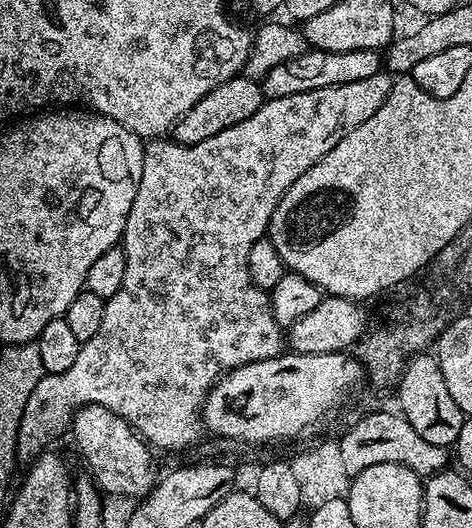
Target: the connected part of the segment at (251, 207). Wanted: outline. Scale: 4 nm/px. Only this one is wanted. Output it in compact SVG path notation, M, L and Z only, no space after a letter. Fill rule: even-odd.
M383 70L372 74L372 78L363 78L360 82L348 82L348 86L324 86L324 90L308 90L304 94L288 94L288 98L266 100L260 106L260 110L252 114L252 118L244 118L244 122L236 122L236 126L228 126L228 130L220 130L220 134L215 134L204 142L183 146L175 144L170 138L151 139L142 150L140 186L136 190L136 198L132 201L132 210L128 210L128 222L124 226L120 241L126 259L124 286L120 286L114 297L106 301L104 323L100 326L100 330L96 330L95 336L88 338L88 342L82 345L80 354L76 354L76 362L72 362L72 366L64 374L59 376L47 374L40 378L40 382L36 382L36 390L32 390L32 395L28 397L28 406L24 406L24 414L20 418L17 459L31 462L42 455L53 445L50 443L57 436L62 436L65 432L67 435L75 411L85 408L87 404L104 406L120 414L134 427L135 432L155 449L167 448L170 452L178 452L181 448L192 447L201 438L202 432L204 433L202 407L206 405L206 395L218 383L223 373L245 364L283 355L284 352L284 330L272 314L267 289L255 286L248 274L248 250L252 250L252 242L261 240L267 235L272 210L276 210L280 198L284 198L284 190L288 190L288 186L292 186L292 182L296 182L296 178L300 178L304 170L316 166L316 162L320 162L320 158L324 158L324 154L328 154L328 150L332 150L332 146L336 146L336 142L340 142L340 138L344 138L346 132L356 130L360 122L368 122L368 118L372 118L372 114L376 114L376 110L384 106L384 98L388 98L393 85L391 73Z

